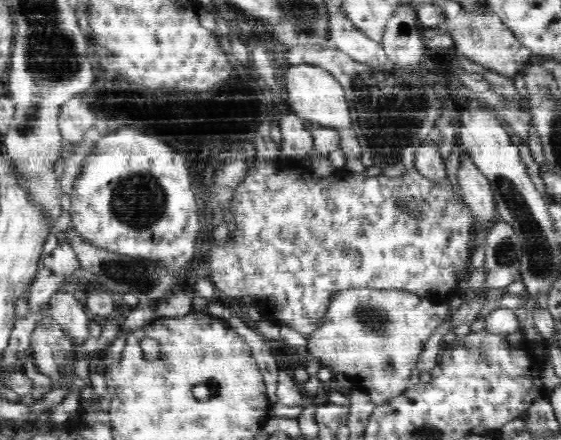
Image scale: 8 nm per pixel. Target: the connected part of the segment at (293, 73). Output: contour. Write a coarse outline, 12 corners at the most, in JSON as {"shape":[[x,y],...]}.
{"shape":[[313,64],[284,75],[295,115],[352,132],[344,90]]}

